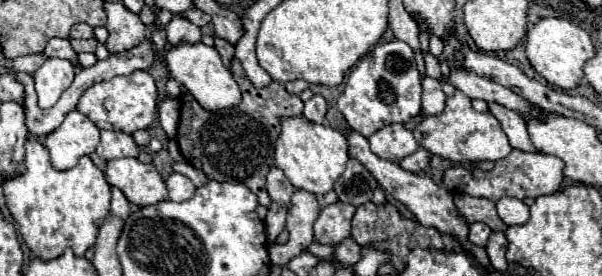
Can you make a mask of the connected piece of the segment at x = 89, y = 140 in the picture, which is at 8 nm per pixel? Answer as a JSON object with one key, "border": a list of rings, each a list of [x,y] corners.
{"border":[[[70,111],[64,123],[44,137],[52,165],[60,171],[74,167],[82,155],[94,153],[98,143],[100,129],[80,111]]]}

